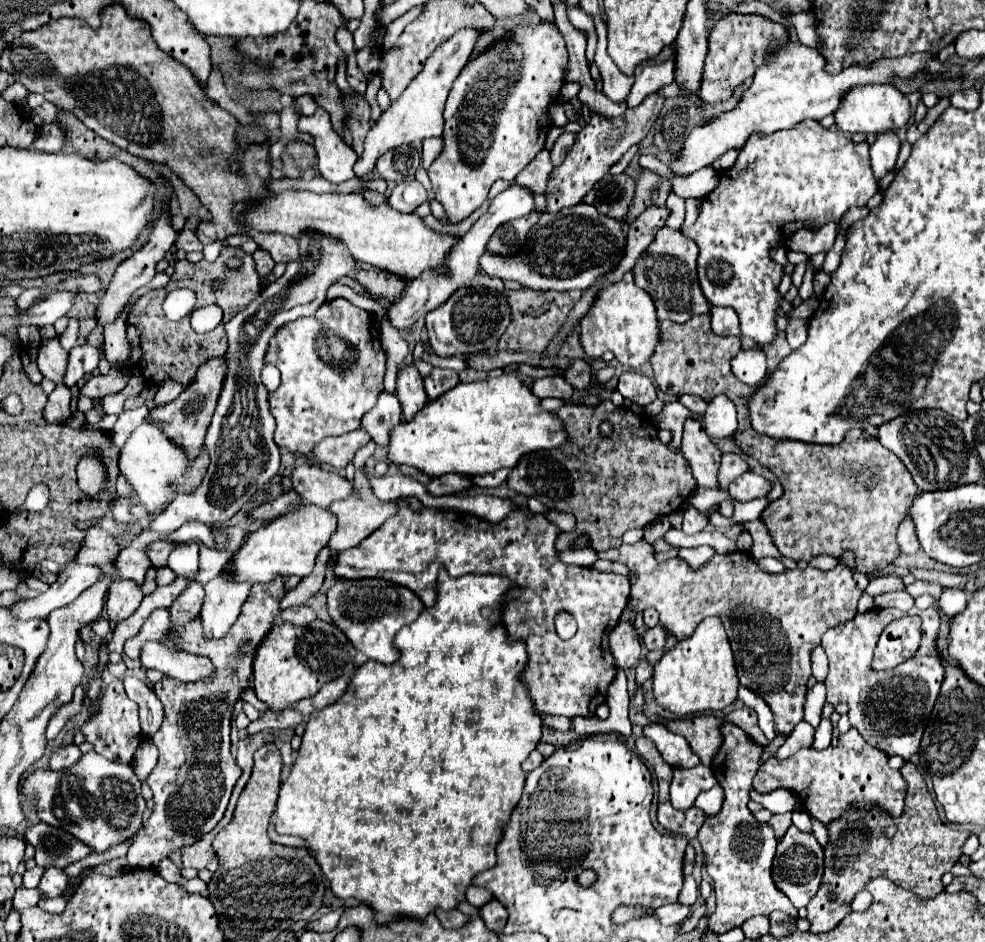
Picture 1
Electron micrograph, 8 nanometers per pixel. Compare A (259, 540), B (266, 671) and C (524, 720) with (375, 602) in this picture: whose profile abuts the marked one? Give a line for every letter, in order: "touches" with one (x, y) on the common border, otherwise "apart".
A: apart
B: touches (345, 636)
C: touches (395, 643)

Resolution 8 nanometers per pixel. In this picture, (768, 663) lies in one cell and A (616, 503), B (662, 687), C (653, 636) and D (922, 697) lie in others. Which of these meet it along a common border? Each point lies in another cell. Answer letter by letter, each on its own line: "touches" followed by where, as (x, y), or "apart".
A: touches (610, 548)
B: touches (727, 638)
C: touches (664, 628)
D: touches (835, 627)

